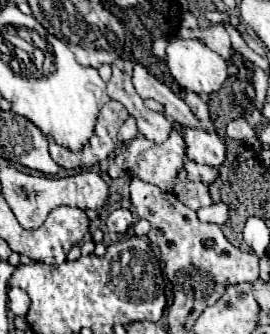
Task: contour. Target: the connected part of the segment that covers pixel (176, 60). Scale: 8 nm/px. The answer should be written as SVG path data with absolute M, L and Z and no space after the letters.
M171 38L165 64L179 86L197 94L211 94L227 80L225 60L199 40Z

